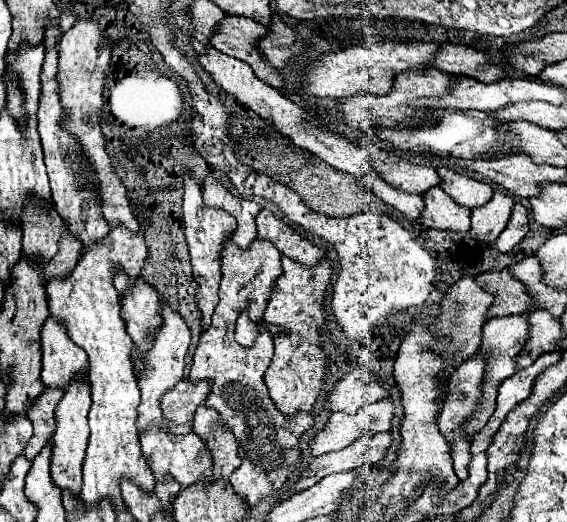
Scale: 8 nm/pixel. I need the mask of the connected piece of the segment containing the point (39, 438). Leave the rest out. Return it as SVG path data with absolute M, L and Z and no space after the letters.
M47 388L29 408L29 420L33 422L33 436L25 446L25 458L33 460L47 442L51 442L55 434L55 406L59 404L59 398L63 398L63 390Z

